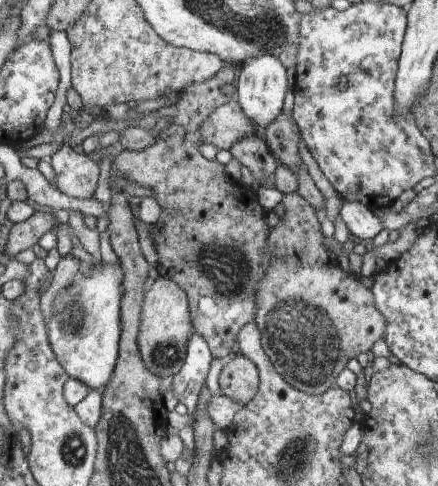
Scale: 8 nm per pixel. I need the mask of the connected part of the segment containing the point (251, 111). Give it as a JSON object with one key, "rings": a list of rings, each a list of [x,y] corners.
{"rings":[[[264,54],[258,58],[250,58],[240,68],[240,74],[237,80],[237,95],[240,105],[246,115],[256,122],[260,130],[275,122],[280,117],[288,90],[293,87],[293,81],[288,77],[288,68],[284,62],[274,54]]]}

